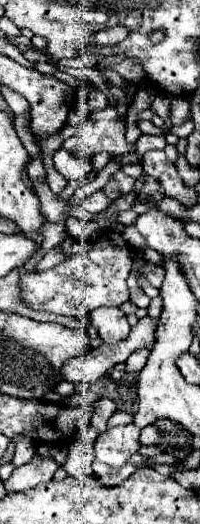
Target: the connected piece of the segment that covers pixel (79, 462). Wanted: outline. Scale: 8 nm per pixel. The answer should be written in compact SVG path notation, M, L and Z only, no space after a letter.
M93 426L81 428L81 432L77 432L77 436L73 436L73 440L69 444L69 460L63 466L71 476L75 476L75 478L93 476L91 462L95 458L93 444L95 444L97 436L99 436L99 432Z

